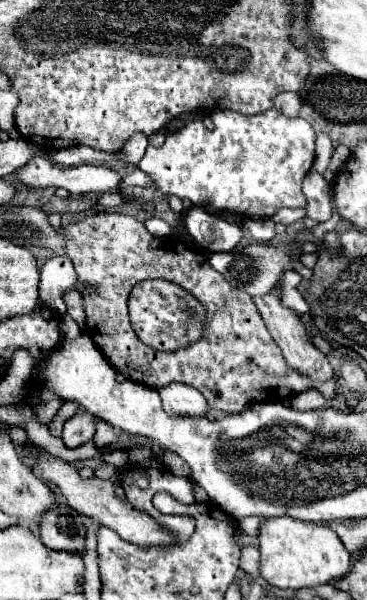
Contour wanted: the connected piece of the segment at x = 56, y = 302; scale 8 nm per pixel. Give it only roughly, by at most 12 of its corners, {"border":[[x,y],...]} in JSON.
{"border":[[53,256],[41,268],[41,304],[65,314],[63,292],[77,274],[67,256]]}

